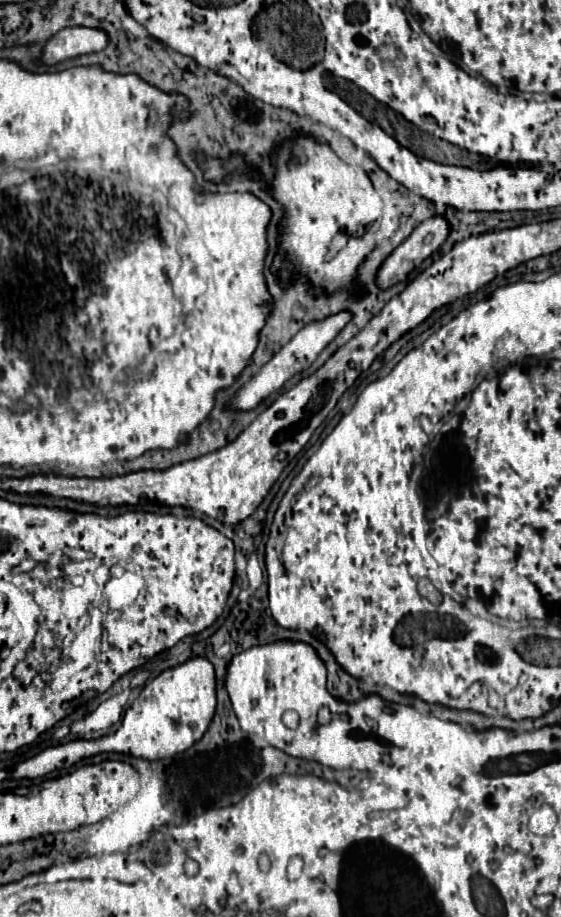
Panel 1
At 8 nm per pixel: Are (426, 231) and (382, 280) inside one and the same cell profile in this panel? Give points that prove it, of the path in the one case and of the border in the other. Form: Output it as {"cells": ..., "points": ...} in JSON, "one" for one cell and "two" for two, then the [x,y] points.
{"cells":"one","points":[[397,260]]}

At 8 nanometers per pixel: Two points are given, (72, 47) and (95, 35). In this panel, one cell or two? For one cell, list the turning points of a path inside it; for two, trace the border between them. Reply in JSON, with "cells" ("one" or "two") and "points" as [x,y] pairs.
{"cells":"one","points":[[81,35]]}

